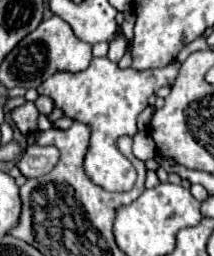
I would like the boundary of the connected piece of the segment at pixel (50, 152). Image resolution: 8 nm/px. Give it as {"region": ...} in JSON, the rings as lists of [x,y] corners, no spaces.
{"region":[[[33,144],[27,148],[23,158],[17,162],[17,166],[23,172],[23,176],[37,178],[51,172],[57,166],[57,162],[59,162],[59,150],[55,146]]]}

